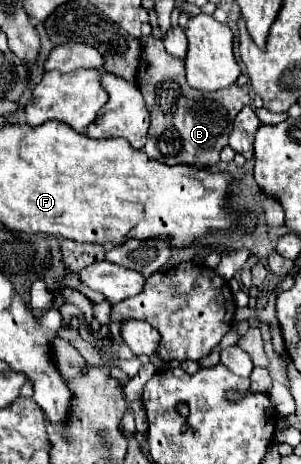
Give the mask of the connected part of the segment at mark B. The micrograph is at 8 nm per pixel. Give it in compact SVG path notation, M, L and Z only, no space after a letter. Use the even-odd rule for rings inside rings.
M142 36L142 58L136 76L138 88L144 96L146 108L150 110L150 128L144 152L162 164L188 164L198 168L208 168L220 162L220 150L228 144L228 134L232 132L236 114L250 104L250 88L236 86L200 92L186 84L184 60L166 54L162 40L152 36Z

